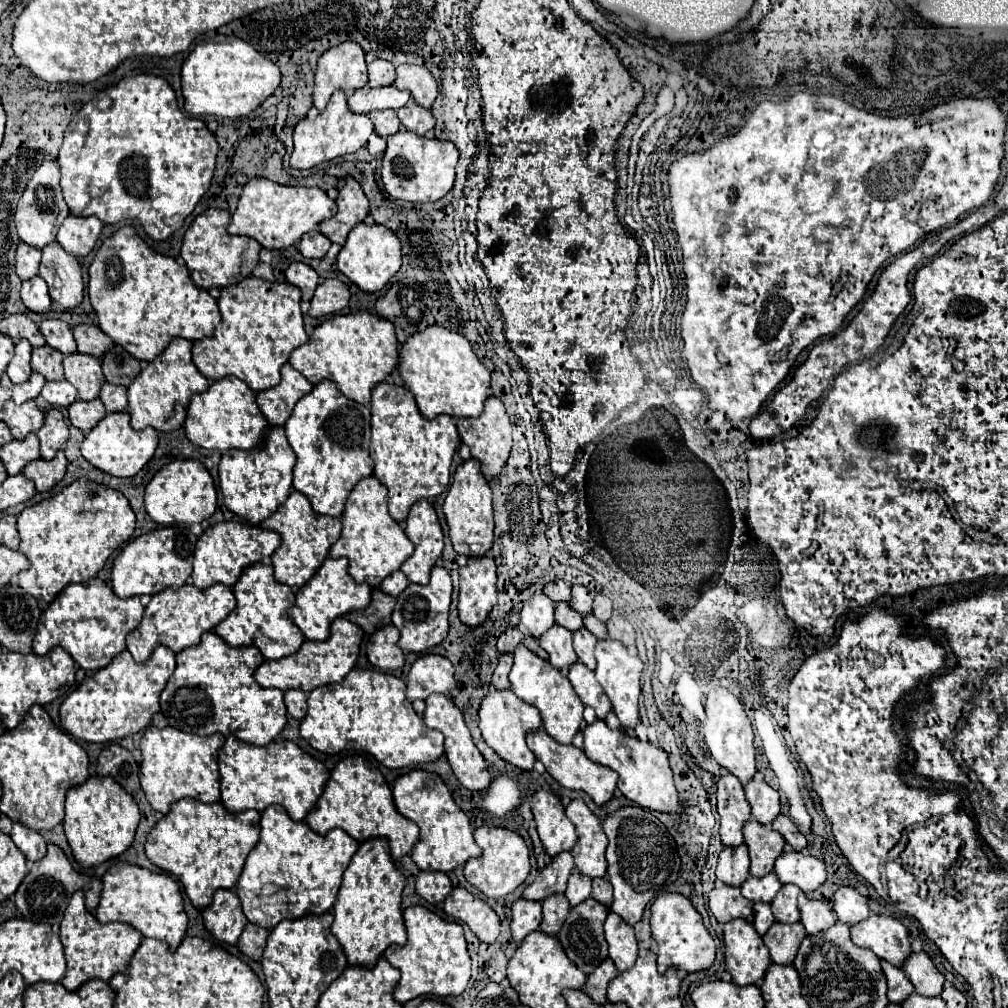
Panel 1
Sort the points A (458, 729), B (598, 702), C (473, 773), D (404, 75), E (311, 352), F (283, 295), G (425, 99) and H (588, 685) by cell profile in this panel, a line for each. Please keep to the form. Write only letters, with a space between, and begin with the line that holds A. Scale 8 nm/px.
A C
B H
D G
E
F

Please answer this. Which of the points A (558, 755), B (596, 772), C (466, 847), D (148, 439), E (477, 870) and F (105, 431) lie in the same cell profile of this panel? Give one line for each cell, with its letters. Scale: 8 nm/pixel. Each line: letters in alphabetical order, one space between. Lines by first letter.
A B
C
D F
E

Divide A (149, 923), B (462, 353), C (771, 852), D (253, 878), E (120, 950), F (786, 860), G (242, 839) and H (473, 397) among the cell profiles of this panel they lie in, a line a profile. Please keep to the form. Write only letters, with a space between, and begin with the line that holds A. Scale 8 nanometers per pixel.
A
B H
C
D
E
F
G

